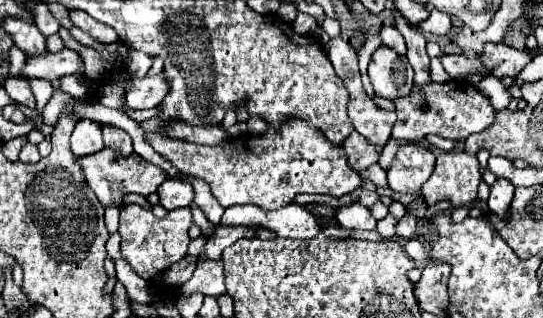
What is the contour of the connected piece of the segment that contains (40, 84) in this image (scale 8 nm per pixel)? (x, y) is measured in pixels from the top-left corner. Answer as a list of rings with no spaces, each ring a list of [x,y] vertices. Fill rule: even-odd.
[[[30,78],[28,82],[30,82],[35,99],[38,100],[36,110],[38,110],[38,114],[42,114],[42,108],[44,108],[44,104],[50,100],[54,88],[52,88],[52,84],[50,84],[48,80],[44,80],[44,78]]]

